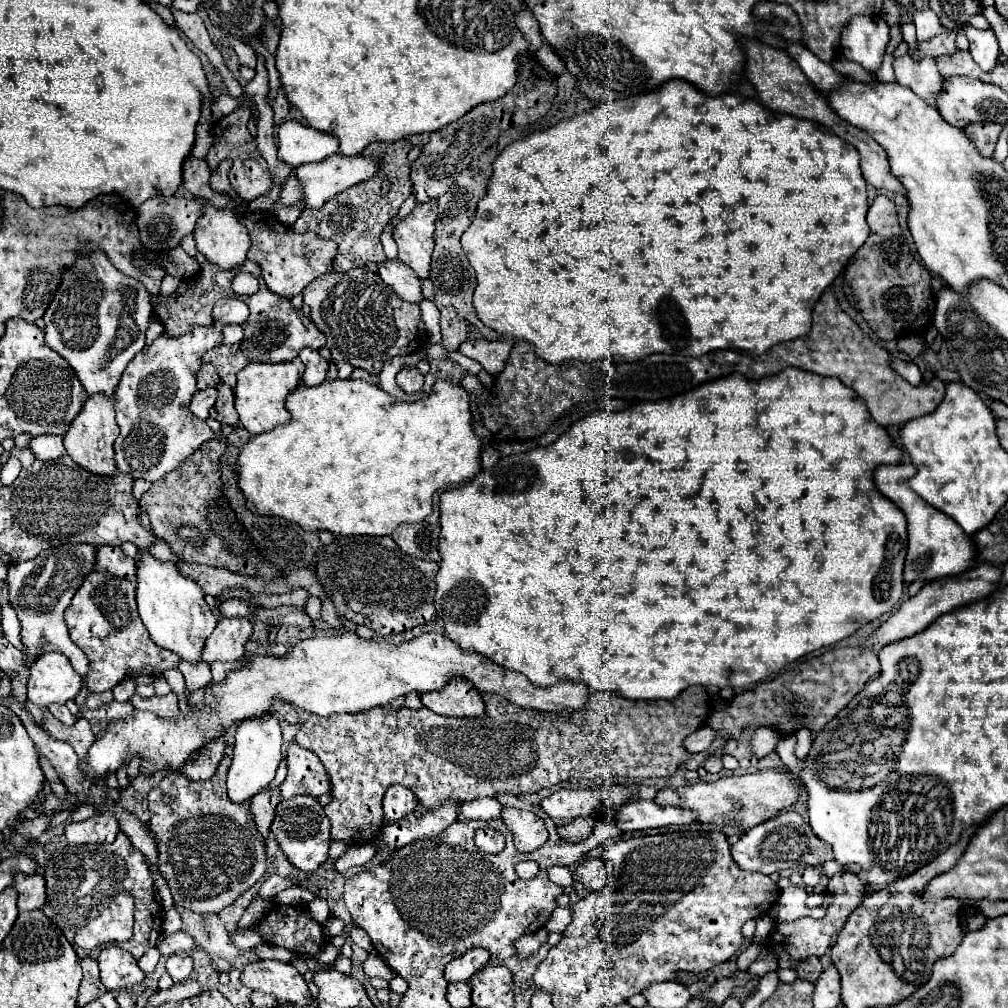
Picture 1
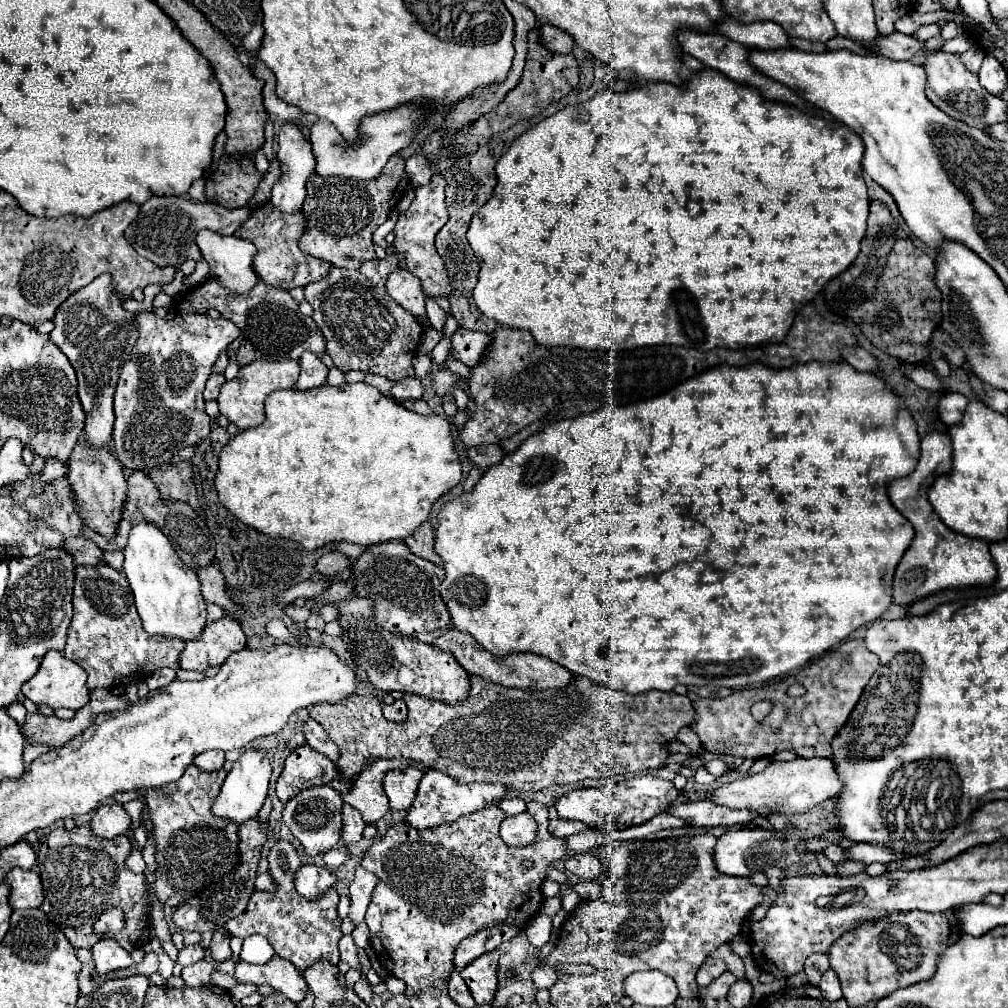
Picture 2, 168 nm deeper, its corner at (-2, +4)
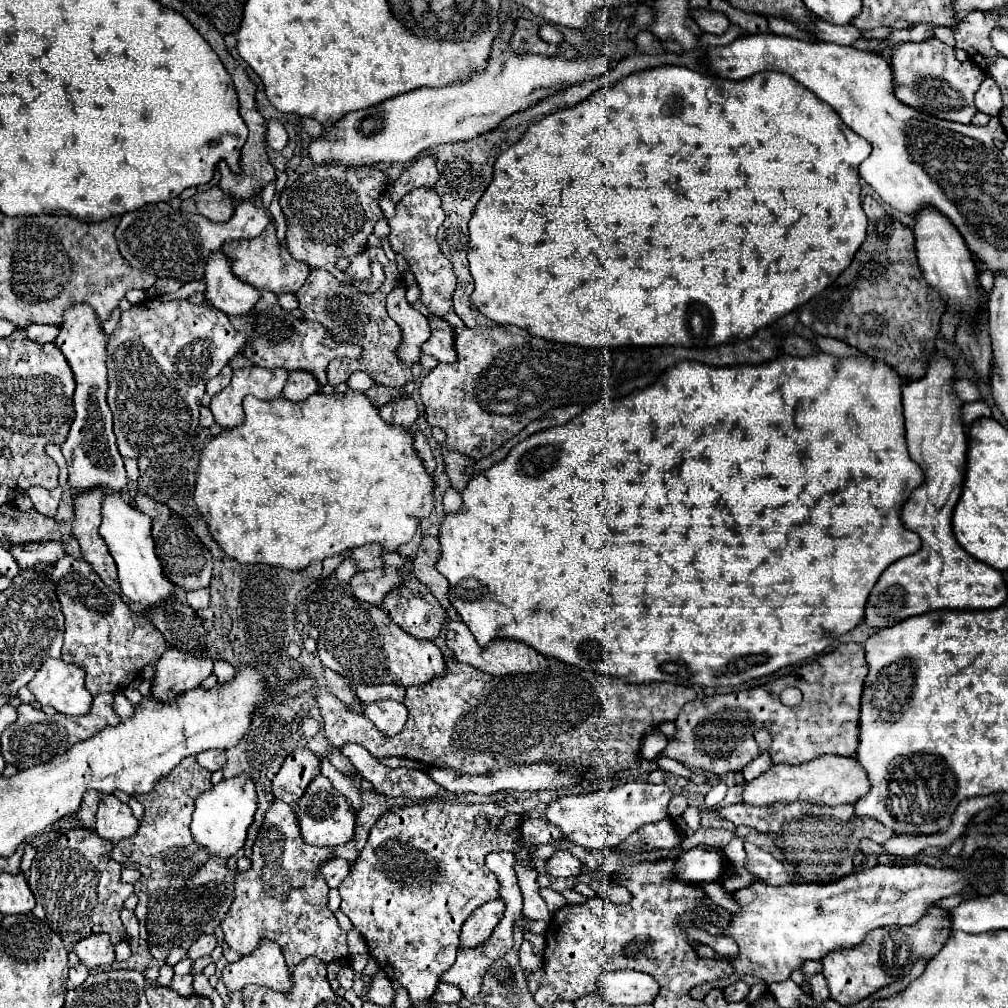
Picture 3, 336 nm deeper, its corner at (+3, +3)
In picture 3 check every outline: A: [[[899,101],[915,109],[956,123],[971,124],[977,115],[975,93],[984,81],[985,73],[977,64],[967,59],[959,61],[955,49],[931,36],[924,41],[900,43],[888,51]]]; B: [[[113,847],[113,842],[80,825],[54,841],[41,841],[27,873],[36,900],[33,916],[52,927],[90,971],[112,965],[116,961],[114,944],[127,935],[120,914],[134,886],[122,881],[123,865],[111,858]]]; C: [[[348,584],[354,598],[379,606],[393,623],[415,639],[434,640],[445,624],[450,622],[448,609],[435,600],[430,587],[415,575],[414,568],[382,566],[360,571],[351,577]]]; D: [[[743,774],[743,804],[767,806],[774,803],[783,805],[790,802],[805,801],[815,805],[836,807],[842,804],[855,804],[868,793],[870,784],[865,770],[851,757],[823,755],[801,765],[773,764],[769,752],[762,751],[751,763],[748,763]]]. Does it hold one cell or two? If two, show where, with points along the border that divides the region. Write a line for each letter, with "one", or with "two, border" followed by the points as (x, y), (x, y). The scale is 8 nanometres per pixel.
A: one
B: two, border (113, 944), (109, 936), (105, 932), (100, 931), (81, 938), (72, 947)
C: two, border (396, 567), (401, 581), (383, 598), (379, 605)
D: two, border (774, 764), (758, 776), (745, 781)

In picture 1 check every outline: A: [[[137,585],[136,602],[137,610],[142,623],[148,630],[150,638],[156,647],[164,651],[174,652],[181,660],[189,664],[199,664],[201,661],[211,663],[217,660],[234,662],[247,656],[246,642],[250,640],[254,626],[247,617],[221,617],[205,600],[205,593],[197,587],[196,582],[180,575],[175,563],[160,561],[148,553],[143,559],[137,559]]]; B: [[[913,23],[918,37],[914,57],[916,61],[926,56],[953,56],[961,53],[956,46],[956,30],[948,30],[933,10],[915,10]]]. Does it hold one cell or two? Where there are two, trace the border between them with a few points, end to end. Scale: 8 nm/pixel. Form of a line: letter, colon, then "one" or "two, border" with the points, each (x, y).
A: two, border (218, 616), (216, 625), (205, 639), (200, 657), (201, 660)
B: two, border (948, 30), (928, 39), (918, 41)

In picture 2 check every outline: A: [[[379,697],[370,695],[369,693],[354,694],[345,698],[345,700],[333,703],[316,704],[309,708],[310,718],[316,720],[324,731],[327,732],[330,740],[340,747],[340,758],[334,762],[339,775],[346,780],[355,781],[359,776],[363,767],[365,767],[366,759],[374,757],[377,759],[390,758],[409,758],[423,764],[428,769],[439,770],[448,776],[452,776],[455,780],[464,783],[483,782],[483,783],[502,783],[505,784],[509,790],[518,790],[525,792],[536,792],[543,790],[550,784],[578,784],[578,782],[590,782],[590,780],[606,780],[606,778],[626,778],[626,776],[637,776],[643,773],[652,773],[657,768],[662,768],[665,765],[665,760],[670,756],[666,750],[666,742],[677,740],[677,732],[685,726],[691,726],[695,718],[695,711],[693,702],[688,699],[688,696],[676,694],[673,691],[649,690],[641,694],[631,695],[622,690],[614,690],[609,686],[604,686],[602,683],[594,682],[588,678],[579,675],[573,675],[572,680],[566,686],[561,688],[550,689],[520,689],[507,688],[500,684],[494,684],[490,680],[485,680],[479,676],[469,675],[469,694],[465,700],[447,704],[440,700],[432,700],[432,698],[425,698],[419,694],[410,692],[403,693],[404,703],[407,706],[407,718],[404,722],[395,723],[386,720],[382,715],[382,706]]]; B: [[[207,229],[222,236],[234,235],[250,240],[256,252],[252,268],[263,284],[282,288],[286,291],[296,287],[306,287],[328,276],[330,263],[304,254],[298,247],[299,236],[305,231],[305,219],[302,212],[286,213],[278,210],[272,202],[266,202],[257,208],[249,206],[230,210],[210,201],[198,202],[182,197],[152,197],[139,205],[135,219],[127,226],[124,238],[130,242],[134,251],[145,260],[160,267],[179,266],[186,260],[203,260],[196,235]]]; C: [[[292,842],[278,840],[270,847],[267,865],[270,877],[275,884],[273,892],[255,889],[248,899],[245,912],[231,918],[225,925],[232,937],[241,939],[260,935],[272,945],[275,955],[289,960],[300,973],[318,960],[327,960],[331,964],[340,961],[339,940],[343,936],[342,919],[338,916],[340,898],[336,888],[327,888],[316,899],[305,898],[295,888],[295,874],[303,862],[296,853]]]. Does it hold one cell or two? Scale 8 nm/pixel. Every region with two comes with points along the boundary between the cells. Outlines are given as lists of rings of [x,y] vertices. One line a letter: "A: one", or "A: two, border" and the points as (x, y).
A: one
B: two, border (252, 209), (249, 217), (232, 234)
C: one

